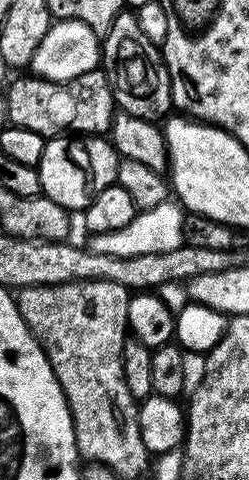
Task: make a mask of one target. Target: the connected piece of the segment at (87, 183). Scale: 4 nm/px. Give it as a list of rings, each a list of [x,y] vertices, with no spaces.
[[[82,133],[77,137],[47,138],[37,166],[42,194],[71,213],[85,212],[101,191],[115,186],[119,158],[114,144],[106,137]]]

